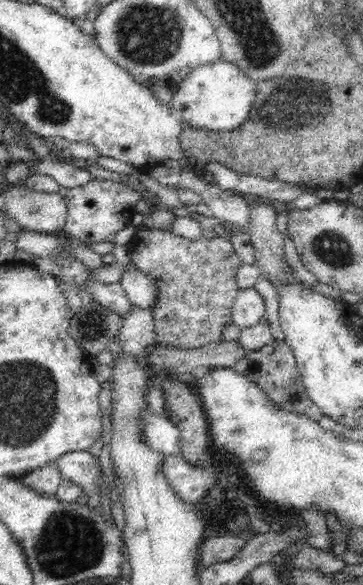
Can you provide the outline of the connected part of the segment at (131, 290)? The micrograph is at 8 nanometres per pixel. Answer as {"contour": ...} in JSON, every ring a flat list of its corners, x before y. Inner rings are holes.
{"contour":[[132,262,125,267,119,283,133,306,148,308,151,311,158,289,146,273,140,271]]}

